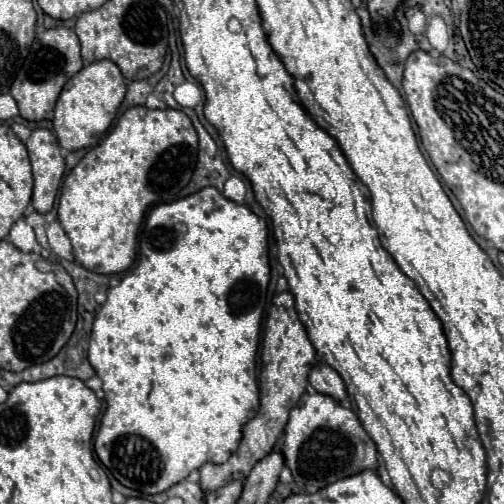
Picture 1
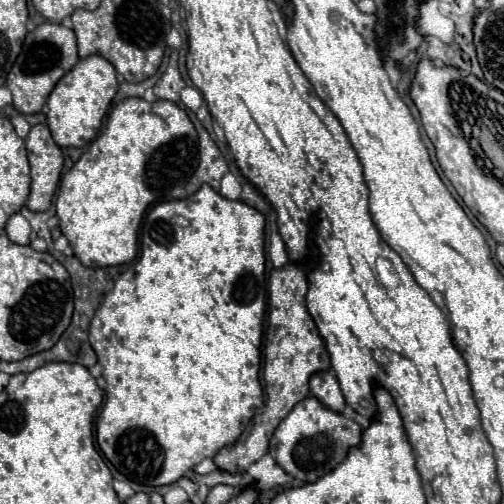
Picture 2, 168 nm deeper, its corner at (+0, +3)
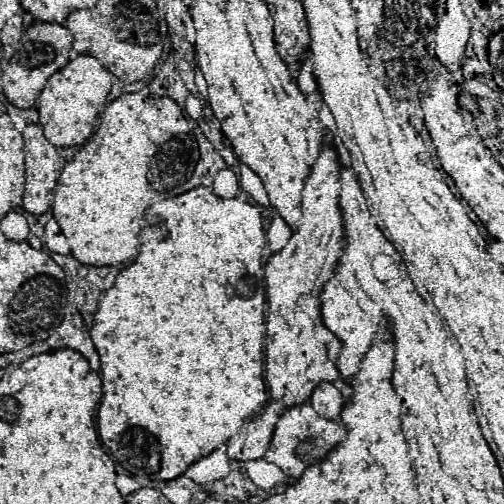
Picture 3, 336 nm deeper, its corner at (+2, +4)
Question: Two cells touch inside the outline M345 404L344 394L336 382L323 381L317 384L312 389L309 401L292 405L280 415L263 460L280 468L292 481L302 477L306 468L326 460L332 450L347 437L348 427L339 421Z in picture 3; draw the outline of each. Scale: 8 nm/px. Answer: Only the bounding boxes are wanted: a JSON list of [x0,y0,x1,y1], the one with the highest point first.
[[309,381,346,421],[263,401,348,480]]

